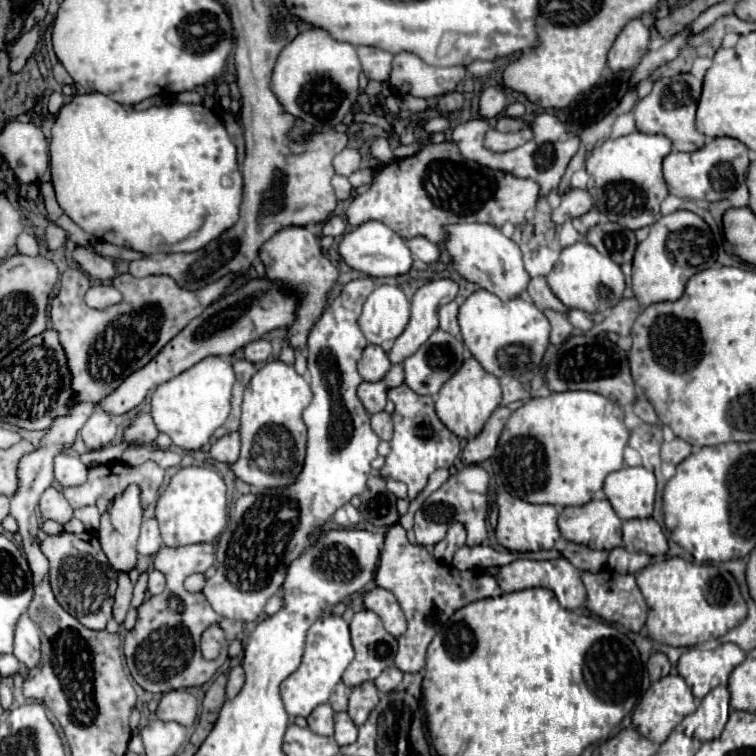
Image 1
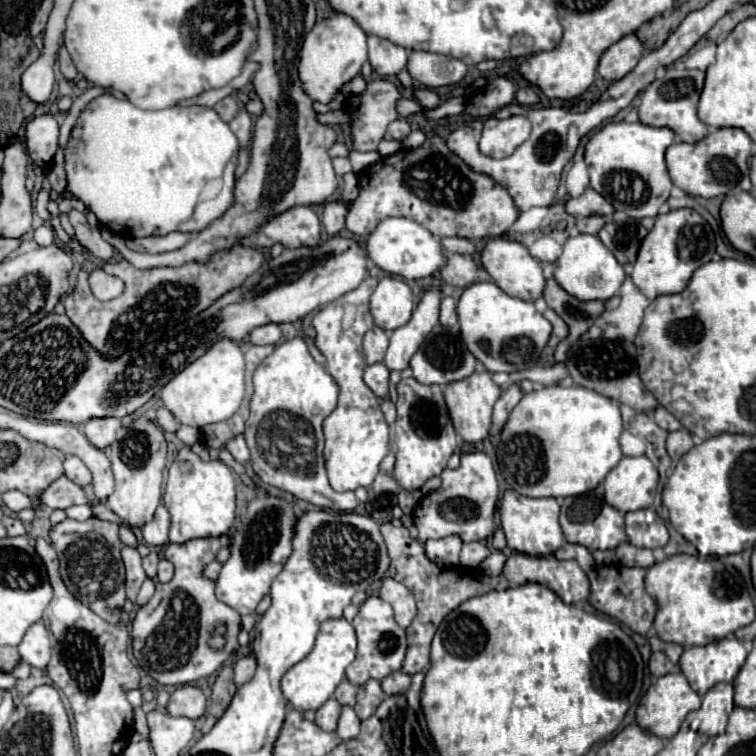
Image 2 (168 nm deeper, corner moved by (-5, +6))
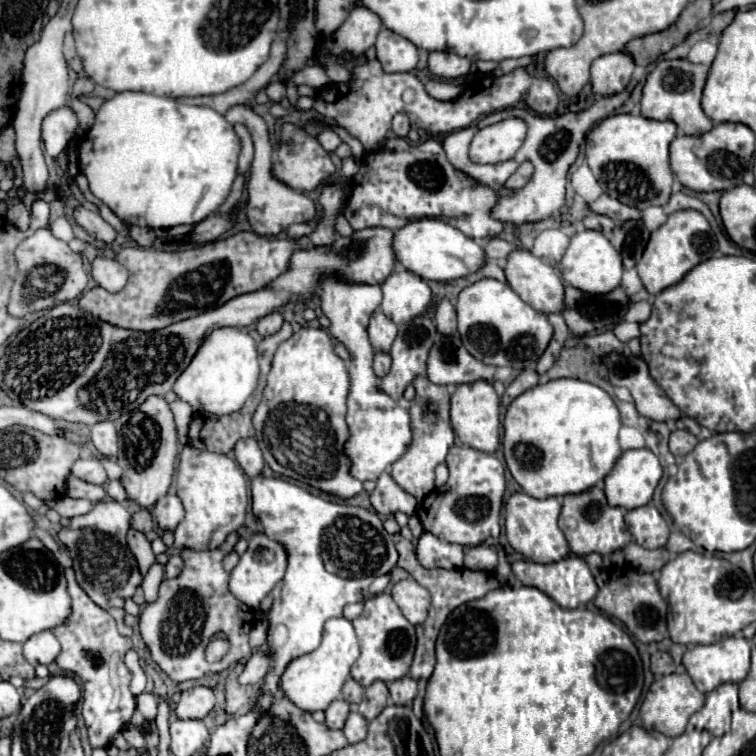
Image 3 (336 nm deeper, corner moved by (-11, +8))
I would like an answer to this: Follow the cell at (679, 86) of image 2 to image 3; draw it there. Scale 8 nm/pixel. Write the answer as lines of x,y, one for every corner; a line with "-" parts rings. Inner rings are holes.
684,58
660,60
656,68
648,74
646,84
642,88
642,100
640,100
642,116
652,120
672,120
684,134
690,134
690,136
700,136
712,130
714,124
700,106
702,88
704,88
708,70
710,70
708,66
692,64
690,60
684,60

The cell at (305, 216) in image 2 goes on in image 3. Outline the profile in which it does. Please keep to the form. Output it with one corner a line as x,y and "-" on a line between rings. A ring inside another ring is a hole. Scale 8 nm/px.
238,106
238,108
230,110
228,118
232,122
242,122
248,128
248,132
252,134
252,142
254,142
254,160
252,160
250,176
248,176
248,184
246,184
246,188
248,188
246,216
248,216
250,226
262,236
278,236
290,224
310,222
316,214
314,202
310,198
306,198
304,194
300,194
300,192
288,188
286,184
282,184
272,172
272,146
270,146
266,122
254,110
250,110
246,106

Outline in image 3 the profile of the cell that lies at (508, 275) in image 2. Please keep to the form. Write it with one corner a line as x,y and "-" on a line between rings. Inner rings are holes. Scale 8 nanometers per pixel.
514,250
504,268
512,290
538,312
560,312
564,308
564,284
550,264
528,250

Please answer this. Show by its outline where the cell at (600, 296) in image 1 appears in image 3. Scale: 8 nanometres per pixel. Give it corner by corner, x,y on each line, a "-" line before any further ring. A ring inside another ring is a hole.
584,230
584,232
574,234
558,268
562,272
562,278
570,286
588,294
608,294
616,286
620,286
620,278
622,278
620,254
612,248
606,236
596,230

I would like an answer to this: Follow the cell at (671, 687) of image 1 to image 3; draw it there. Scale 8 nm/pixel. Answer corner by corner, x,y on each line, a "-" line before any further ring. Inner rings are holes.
688,674
662,676
650,686
650,690
640,706
642,726
648,730
662,732
664,736
672,736
672,738
680,736
680,732
684,732
684,728
688,724
688,718
704,706
704,700
706,700
706,696
696,690
696,686
692,684

